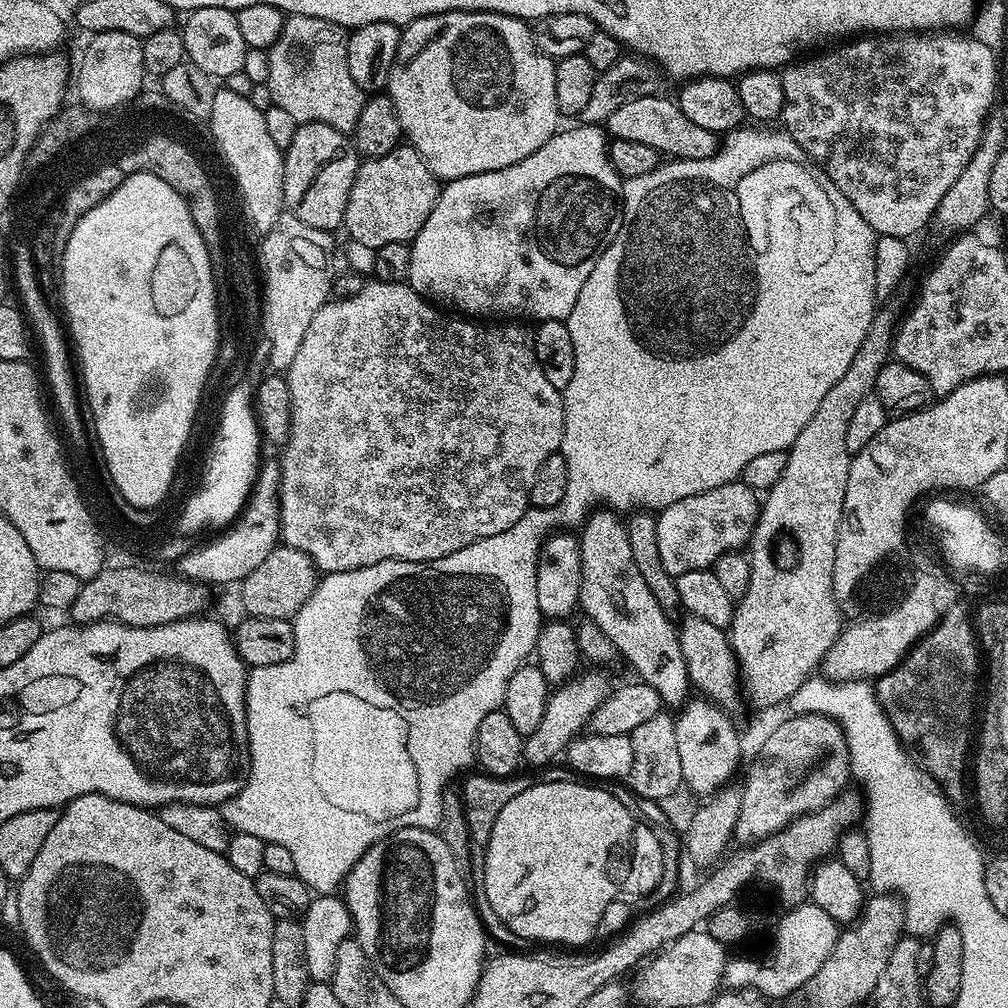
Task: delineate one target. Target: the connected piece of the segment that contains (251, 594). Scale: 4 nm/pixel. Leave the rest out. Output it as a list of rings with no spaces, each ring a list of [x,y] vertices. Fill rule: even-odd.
[[[277,546],[254,569],[254,574],[250,574],[243,580],[238,591],[240,591],[240,600],[244,603],[245,613],[248,616],[287,620],[295,617],[296,611],[307,602],[310,594],[314,594],[317,583],[318,569],[316,563],[306,553],[287,546]]]

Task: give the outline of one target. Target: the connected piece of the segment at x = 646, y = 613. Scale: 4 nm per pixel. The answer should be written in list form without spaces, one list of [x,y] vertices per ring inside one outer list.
[[[601,506],[588,513],[578,539],[581,554],[579,607],[585,612],[583,615],[610,638],[617,653],[623,659],[625,656],[629,666],[640,675],[637,677],[642,683],[658,690],[661,705],[679,709],[690,696],[680,633],[677,625],[668,621],[671,620],[669,613],[664,612],[654,594],[650,594],[650,586],[646,586],[642,574],[638,574],[638,566],[634,566],[627,523],[613,509]]]

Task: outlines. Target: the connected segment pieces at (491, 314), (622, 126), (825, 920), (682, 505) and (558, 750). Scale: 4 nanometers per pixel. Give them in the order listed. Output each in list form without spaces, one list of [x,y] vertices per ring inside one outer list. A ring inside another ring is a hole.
[[[580,124],[573,132],[557,131],[556,135],[548,139],[546,146],[534,150],[530,158],[522,158],[522,162],[514,162],[514,166],[506,166],[506,170],[494,170],[486,174],[474,174],[470,178],[447,181],[441,187],[440,197],[436,199],[434,210],[430,210],[430,218],[426,218],[426,226],[422,226],[422,230],[418,230],[418,234],[410,241],[412,253],[407,284],[420,296],[432,302],[439,302],[441,305],[449,304],[444,306],[468,318],[491,318],[496,322],[567,321],[570,310],[574,310],[574,302],[578,302],[578,294],[586,283],[586,278],[590,278],[590,270],[594,270],[598,258],[606,250],[606,246],[610,246],[610,242],[620,229],[622,181],[608,157],[608,141],[609,137],[603,127],[595,124]]]
[[[663,94],[634,98],[634,102],[626,102],[610,114],[606,122],[606,132],[613,140],[627,138],[629,142],[642,142],[646,146],[654,146],[661,157],[674,160],[697,160],[710,158],[721,147],[722,140],[717,133],[702,130],[686,114],[682,114],[679,103],[675,99],[667,100]]]
[[[805,902],[789,907],[788,912],[776,924],[776,945],[772,948],[772,956],[765,960],[729,959],[724,967],[724,984],[729,989],[752,989],[760,991],[765,998],[772,996],[788,996],[791,992],[799,993],[826,958],[834,950],[834,942],[841,934],[841,925],[826,914],[817,904]]]
[[[733,482],[714,486],[714,490],[706,490],[694,494],[690,498],[682,498],[682,502],[674,502],[657,515],[658,555],[662,558],[662,566],[672,577],[681,576],[690,570],[711,569],[718,558],[727,552],[743,549],[752,539],[752,531],[760,516],[761,497],[750,486],[743,482]]]
[[[588,670],[581,671],[572,677],[571,680],[559,685],[549,695],[546,702],[546,714],[542,714],[542,722],[538,725],[538,730],[534,734],[524,737],[524,759],[523,763],[533,764],[536,768],[544,768],[555,756],[559,757],[567,748],[570,741],[575,740],[588,728],[590,718],[598,706],[607,698],[610,691],[610,683],[603,676],[603,671]]]

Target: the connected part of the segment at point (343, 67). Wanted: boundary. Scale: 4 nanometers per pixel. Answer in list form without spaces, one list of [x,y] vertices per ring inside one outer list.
[[[289,15],[280,27],[280,37],[267,49],[269,56],[270,76],[268,85],[273,91],[273,102],[277,109],[284,111],[292,122],[322,122],[326,126],[334,126],[334,130],[345,134],[355,133],[358,114],[362,114],[362,106],[366,94],[350,78],[348,65],[348,36],[345,29],[334,22],[326,22],[322,18]]]

